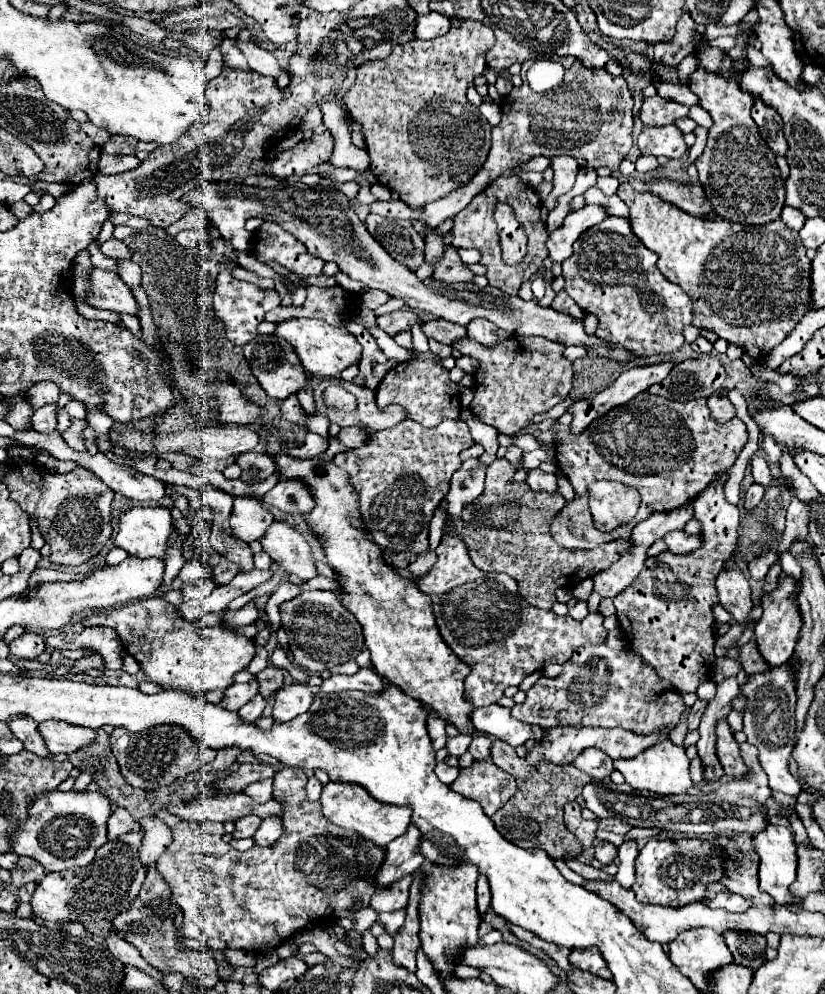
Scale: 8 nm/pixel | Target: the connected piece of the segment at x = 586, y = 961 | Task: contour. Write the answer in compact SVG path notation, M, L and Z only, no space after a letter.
M586 948L586 950L574 950L570 954L570 962L580 968L580 970L588 970L596 976L602 976L602 978L610 978L610 968L606 970L606 960L602 960L602 954L598 952L598 948Z

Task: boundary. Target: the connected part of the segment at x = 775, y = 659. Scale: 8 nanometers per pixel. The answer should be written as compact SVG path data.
M780 574L778 582L776 582L776 588L762 596L764 614L754 628L754 636L756 636L756 642L758 642L760 654L764 656L764 660L772 668L786 664L792 658L794 646L796 646L800 630L802 630L802 614L800 614L796 596L794 596L794 588L798 588L798 580L790 574Z

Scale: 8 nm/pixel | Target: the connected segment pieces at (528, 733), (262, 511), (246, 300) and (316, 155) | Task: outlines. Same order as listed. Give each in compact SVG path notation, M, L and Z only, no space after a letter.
M500 704L474 708L472 724L476 726L476 730L500 738L510 746L524 746L528 740L534 740L532 724L522 724L520 720L514 720L510 716L510 708L504 708Z
M252 496L234 498L232 516L230 516L230 528L234 538L244 540L248 544L254 540L260 540L272 522L274 522L274 516L258 502L258 498L252 498Z
M222 270L216 278L216 290L214 290L214 310L216 316L222 318L222 322L226 324L226 336L232 344L236 346L244 346L250 340L256 338L256 326L264 320L264 314L270 312L272 308L276 308L280 304L280 296L276 290L262 290L254 284L248 282L240 282L236 280L228 270Z
M324 132L320 136L312 136L306 142L296 144L292 150L286 150L276 156L270 164L270 172L276 178L288 178L288 176L302 176L316 166L330 160L334 148L334 136L332 132Z

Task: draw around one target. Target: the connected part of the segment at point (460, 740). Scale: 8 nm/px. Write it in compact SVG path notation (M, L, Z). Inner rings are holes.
M458 734L456 738L448 738L446 750L448 750L452 756L462 756L462 754L468 750L470 740L472 740L472 736L462 736L462 734Z

